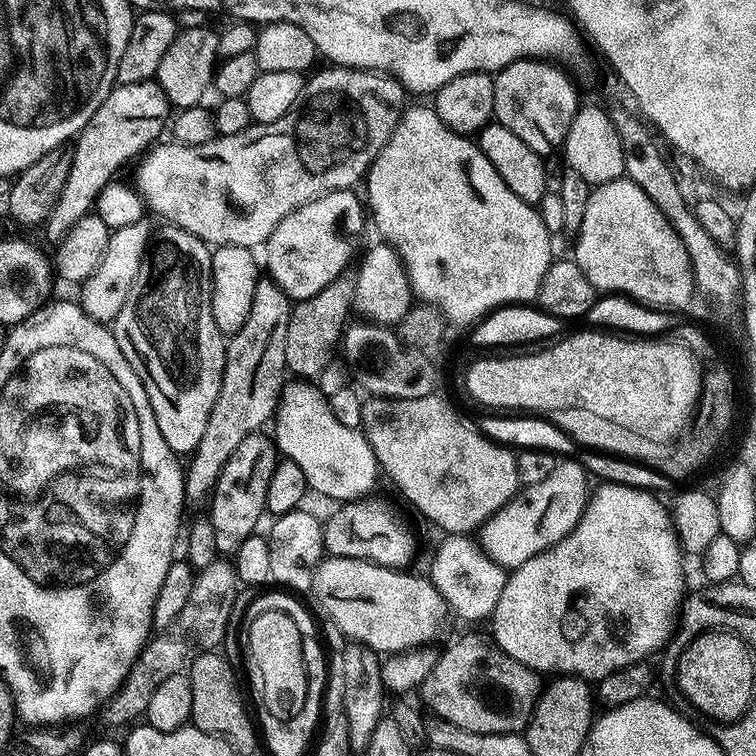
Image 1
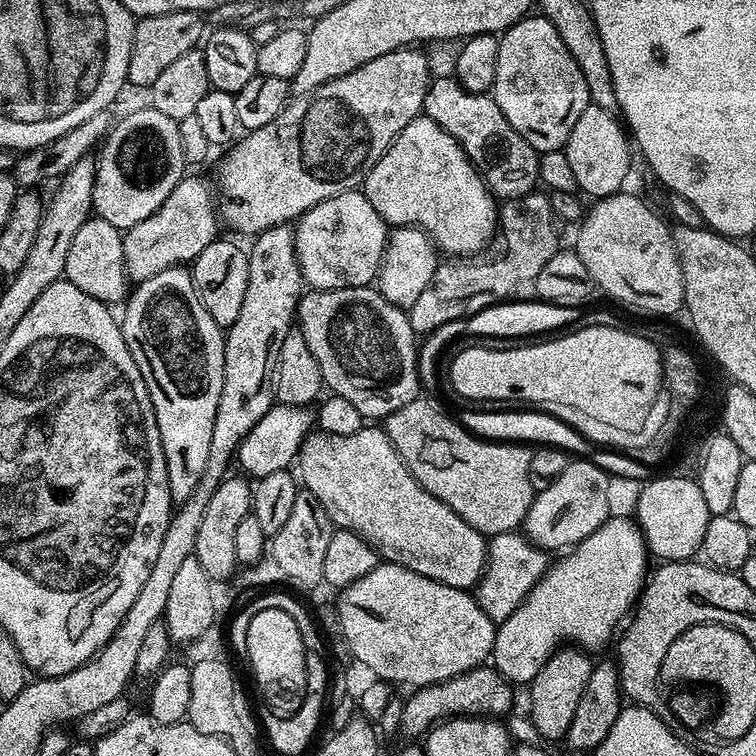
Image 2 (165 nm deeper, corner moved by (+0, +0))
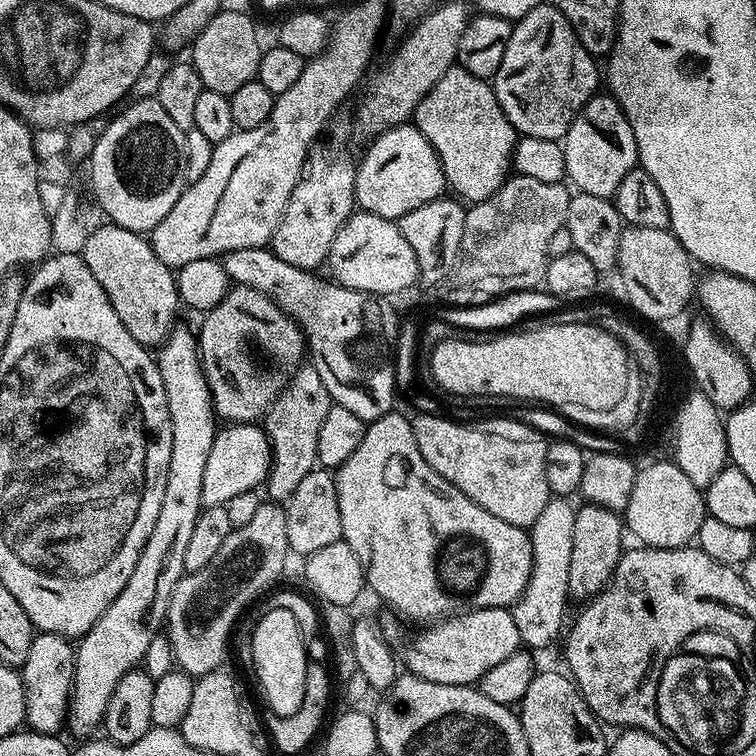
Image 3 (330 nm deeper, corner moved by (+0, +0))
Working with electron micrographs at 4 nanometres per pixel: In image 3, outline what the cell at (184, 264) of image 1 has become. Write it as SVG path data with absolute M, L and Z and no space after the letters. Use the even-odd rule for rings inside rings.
M173 327L154 356L166 386L166 402L172 427L166 494L162 494L162 510L158 510L158 522L154 522L154 530L150 530L150 538L146 546L142 546L138 566L134 566L130 582L122 586L122 594L110 602L102 618L98 618L98 622L94 622L92 629L85 636L79 637L75 645L76 665L66 724L69 729L72 727L73 734L79 738L87 737L91 728L101 727L106 702L110 702L114 686L118 686L121 678L143 661L151 639L161 631L168 615L168 603L174 586L185 575L182 561L186 555L186 545L190 543L194 522L198 522L204 506L202 474L218 431L218 417L200 365L197 333L193 329L191 332L188 328L180 327Z

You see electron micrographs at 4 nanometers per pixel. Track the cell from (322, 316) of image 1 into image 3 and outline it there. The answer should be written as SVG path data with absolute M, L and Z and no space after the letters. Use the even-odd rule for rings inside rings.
M301 366L290 378L290 382L282 390L282 394L272 403L268 413L262 417L262 427L267 432L268 440L272 444L272 466L268 472L266 489L267 499L272 502L287 502L290 494L298 487L298 482L310 474L310 470L317 467L318 461L318 433L322 431L322 421L332 409L332 399L326 390L322 378L318 378L318 370L311 366Z

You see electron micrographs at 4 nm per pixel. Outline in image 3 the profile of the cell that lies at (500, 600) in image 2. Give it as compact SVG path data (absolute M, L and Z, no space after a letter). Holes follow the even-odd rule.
M550 498L546 502L546 510L534 522L530 529L532 537L532 573L530 582L526 590L516 599L510 611L514 618L514 626L518 626L518 634L525 645L541 644L548 648L552 643L561 639L562 633L566 628L566 619L564 620L564 611L570 605L568 587L570 586L570 553L574 551L574 518L576 517L576 508L573 501L568 498Z

